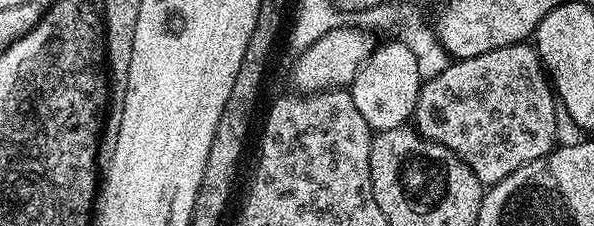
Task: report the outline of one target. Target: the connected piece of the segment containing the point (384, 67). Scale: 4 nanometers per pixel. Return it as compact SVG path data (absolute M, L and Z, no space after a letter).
M399 41L381 42L372 55L358 69L350 84L352 100L358 113L373 132L403 127L415 116L422 80L418 73L417 58Z

